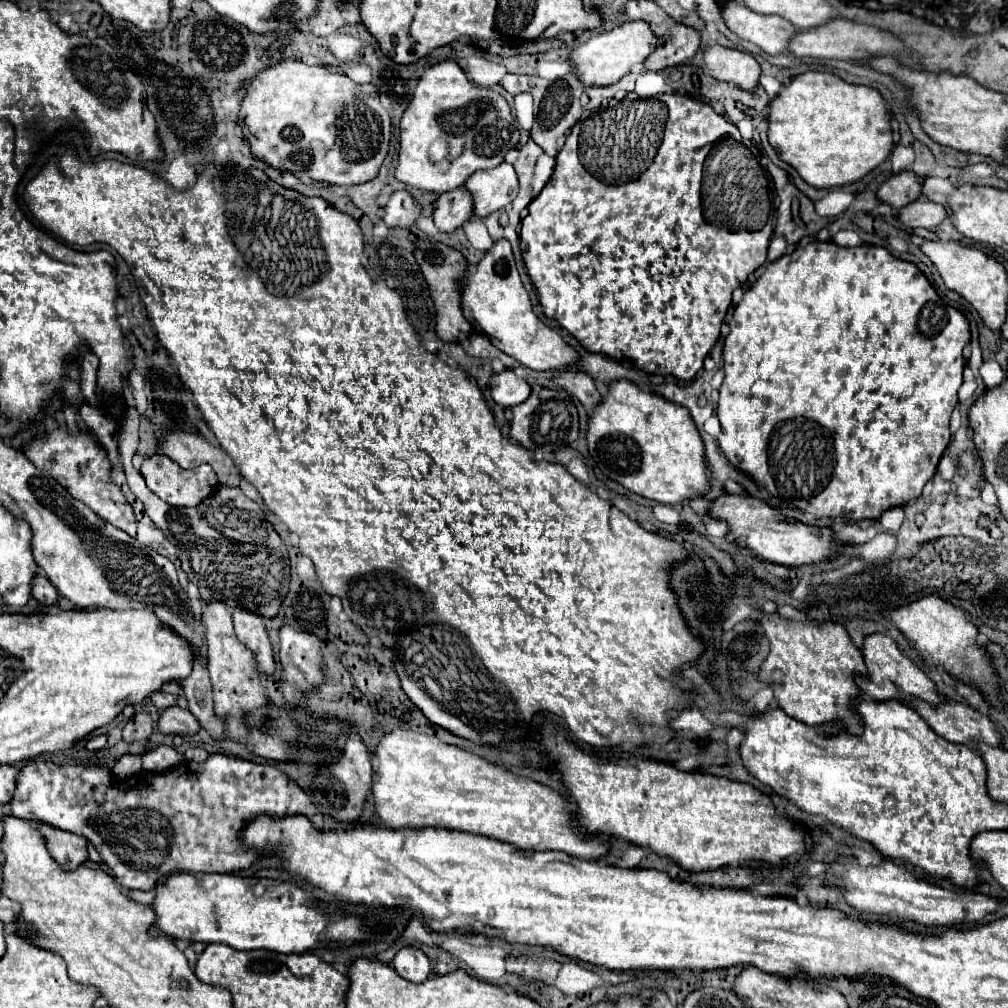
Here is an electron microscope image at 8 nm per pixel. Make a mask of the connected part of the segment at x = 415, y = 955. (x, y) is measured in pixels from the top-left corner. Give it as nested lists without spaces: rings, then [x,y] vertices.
[[[411,945],[401,947],[397,951],[397,955],[393,959],[393,967],[403,979],[415,981],[415,983],[425,981],[431,973],[431,965],[429,965],[427,955],[421,949],[411,947]]]

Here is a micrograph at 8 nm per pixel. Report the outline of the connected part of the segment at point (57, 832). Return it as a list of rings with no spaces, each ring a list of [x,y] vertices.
[[[37,823],[37,831],[45,837],[49,853],[61,863],[65,869],[75,869],[77,865],[87,861],[87,839],[81,835],[63,831],[63,829],[53,829],[47,823]]]

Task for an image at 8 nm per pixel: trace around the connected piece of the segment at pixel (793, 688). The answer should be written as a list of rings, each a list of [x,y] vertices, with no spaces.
[[[771,613],[755,623],[755,631],[763,631],[769,639],[769,655],[759,669],[759,679],[773,689],[775,701],[789,717],[807,725],[841,723],[853,733],[861,733],[859,715],[849,707],[849,701],[859,697],[853,673],[863,675],[867,669],[845,625],[835,621],[793,623],[779,613]]]

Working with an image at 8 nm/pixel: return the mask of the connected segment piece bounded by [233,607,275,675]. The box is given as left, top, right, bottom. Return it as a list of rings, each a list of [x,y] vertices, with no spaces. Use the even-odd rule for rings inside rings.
[[[235,607],[233,623],[235,623],[237,639],[247,649],[253,651],[253,655],[259,663],[259,671],[265,675],[271,675],[275,671],[275,661],[273,661],[271,641],[265,631],[265,625],[263,625],[263,617],[245,607]]]

